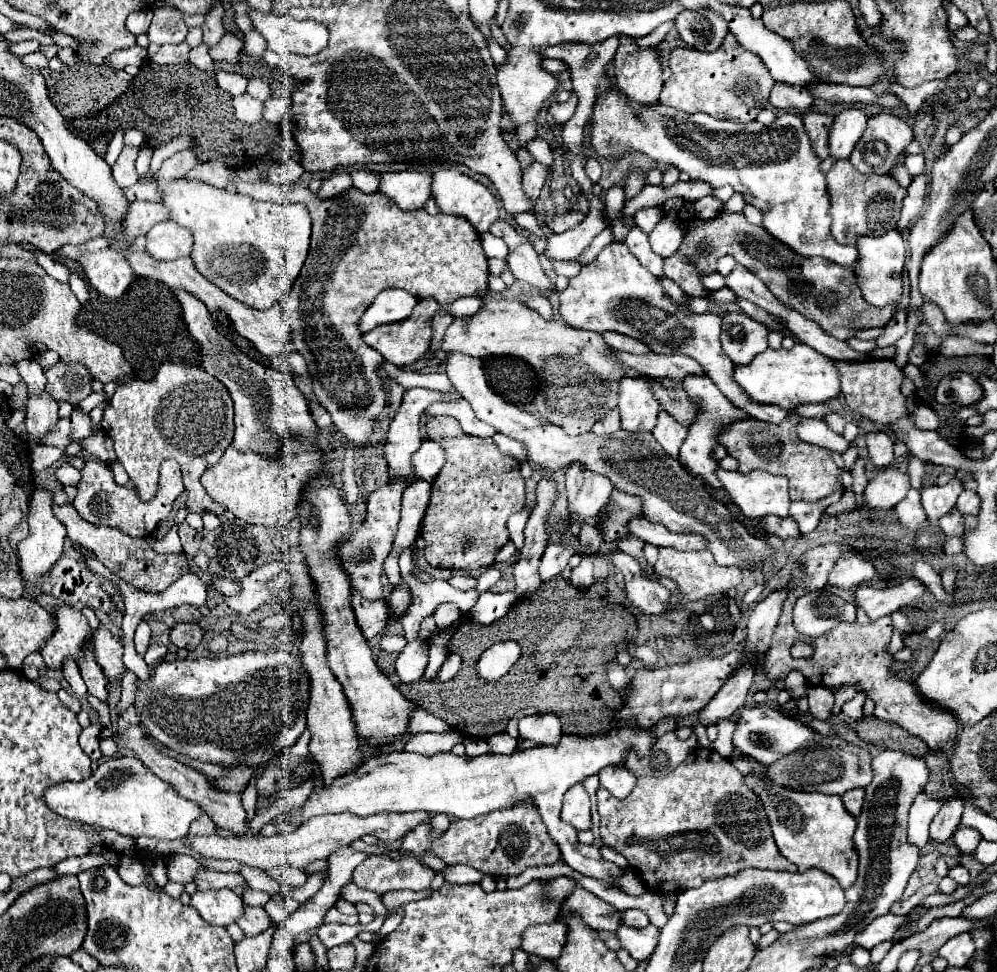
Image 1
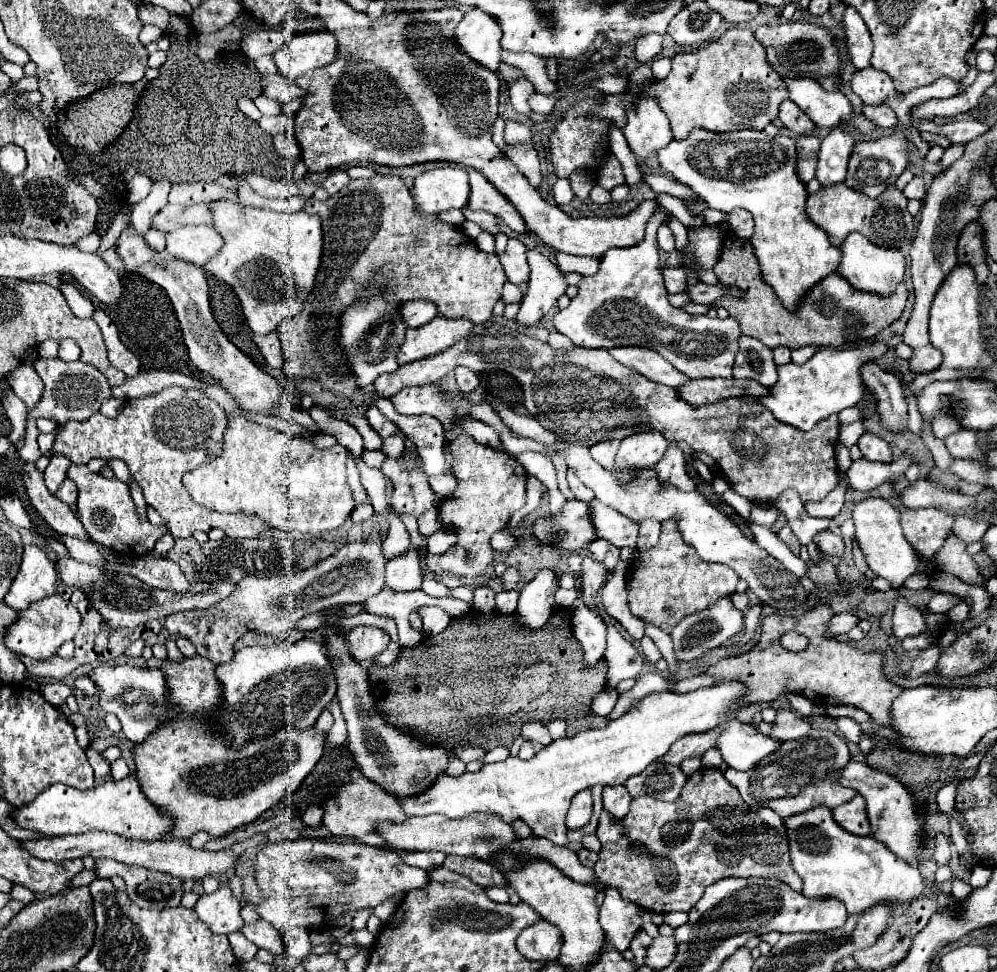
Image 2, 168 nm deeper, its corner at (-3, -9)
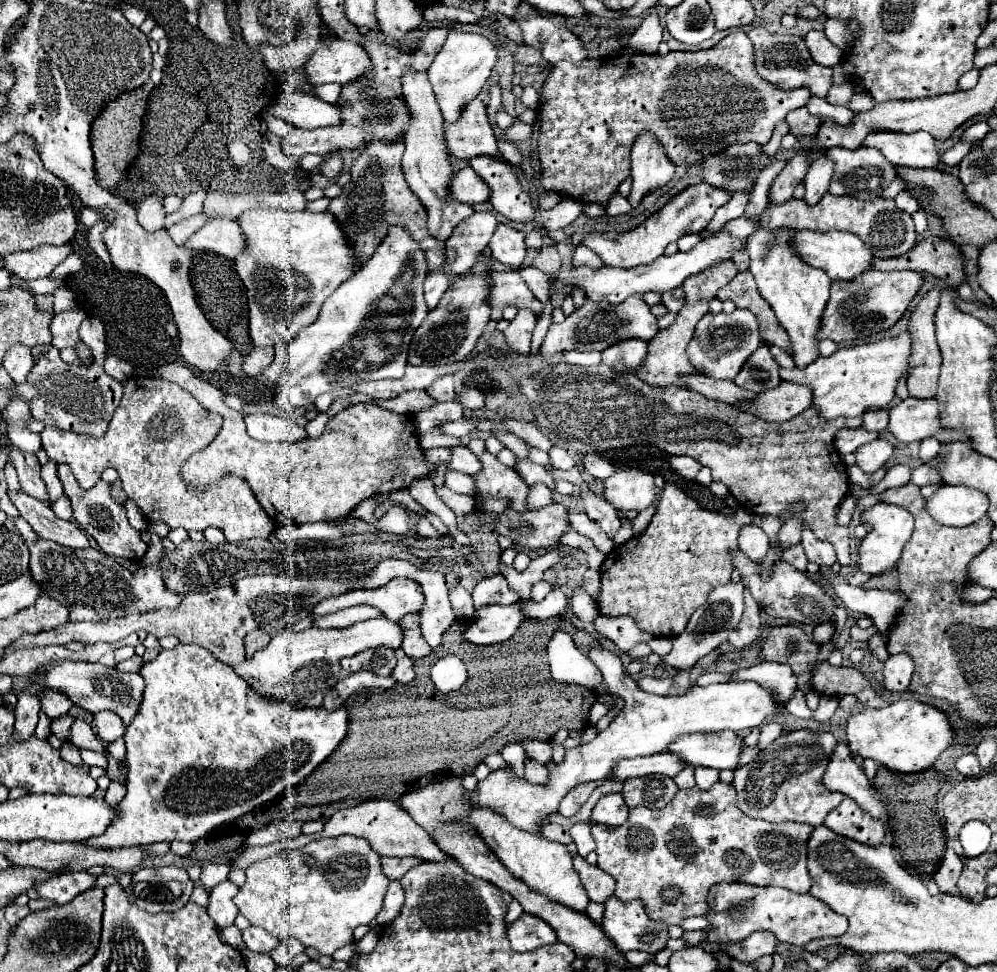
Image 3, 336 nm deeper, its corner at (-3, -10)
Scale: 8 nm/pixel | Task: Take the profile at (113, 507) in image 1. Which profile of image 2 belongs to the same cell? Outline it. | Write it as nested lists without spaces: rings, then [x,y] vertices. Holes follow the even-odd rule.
[[[77,464],[69,466],[67,478],[77,484],[77,490],[79,490],[77,514],[93,542],[139,558],[139,556],[145,556],[149,552],[149,548],[153,548],[153,544],[167,532],[165,524],[153,526],[149,522],[139,522],[129,488],[121,480],[93,474],[87,470],[87,466],[77,466]]]

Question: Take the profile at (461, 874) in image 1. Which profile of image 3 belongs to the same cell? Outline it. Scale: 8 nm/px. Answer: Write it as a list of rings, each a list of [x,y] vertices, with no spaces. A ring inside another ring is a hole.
[[[341,835],[333,839],[315,839],[301,849],[281,851],[245,871],[247,881],[235,897],[239,913],[245,915],[251,925],[263,927],[279,941],[289,937],[299,939],[305,947],[315,947],[321,955],[333,955],[335,949],[345,947],[353,941],[353,929],[357,925],[367,925],[383,907],[387,885],[391,879],[383,873],[381,855],[377,855],[365,839]]]

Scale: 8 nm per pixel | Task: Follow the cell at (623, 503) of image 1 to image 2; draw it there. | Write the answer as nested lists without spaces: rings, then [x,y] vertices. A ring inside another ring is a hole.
[[[567,500],[557,516],[537,518],[531,526],[531,534],[541,544],[557,546],[563,550],[587,548],[597,538],[593,524],[589,524],[587,508],[589,506],[585,502]]]

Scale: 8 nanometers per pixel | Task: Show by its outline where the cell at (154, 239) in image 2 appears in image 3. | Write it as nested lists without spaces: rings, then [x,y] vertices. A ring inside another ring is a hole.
[[[203,212],[193,215],[173,225],[171,227],[171,237],[175,239],[175,243],[179,243],[180,246],[183,246],[197,229],[201,228],[211,219],[212,216]]]

